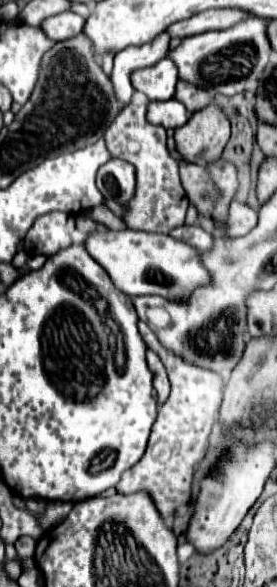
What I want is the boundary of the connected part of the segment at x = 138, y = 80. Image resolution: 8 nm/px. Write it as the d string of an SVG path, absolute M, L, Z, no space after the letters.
M166 56L158 64L140 68L132 74L132 84L138 92L144 92L148 100L170 100L176 94L178 68Z

